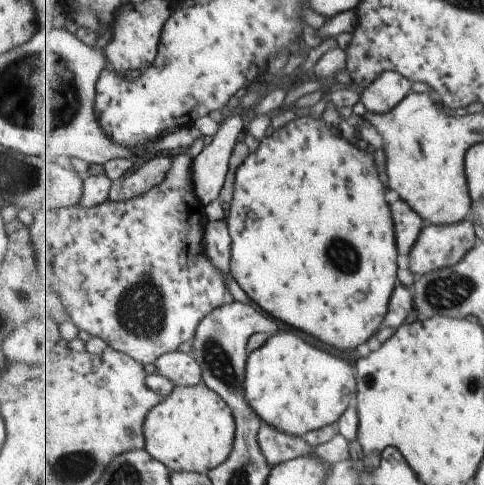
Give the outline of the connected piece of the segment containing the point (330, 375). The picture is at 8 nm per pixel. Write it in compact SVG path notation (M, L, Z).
M281 332L251 353L246 364L244 393L246 401L263 423L296 437L312 437L323 428L335 424L353 394L357 392L353 366L339 356L313 348L307 340L293 332Z

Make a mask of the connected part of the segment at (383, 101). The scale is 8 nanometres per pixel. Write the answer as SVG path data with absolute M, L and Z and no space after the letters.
M385 71L379 75L368 89L363 90L361 102L367 109L377 114L394 110L412 91L411 81L395 71Z

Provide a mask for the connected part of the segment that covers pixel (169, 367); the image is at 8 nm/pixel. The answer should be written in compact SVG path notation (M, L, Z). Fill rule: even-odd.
M173 351L160 356L155 362L155 374L164 376L177 387L192 387L203 382L200 362L193 353Z

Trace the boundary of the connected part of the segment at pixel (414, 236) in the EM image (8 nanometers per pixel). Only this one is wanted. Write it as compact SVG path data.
M403 200L395 202L391 206L391 210L393 210L393 216L395 216L395 232L399 236L399 252L401 255L409 256L424 229L425 222Z

